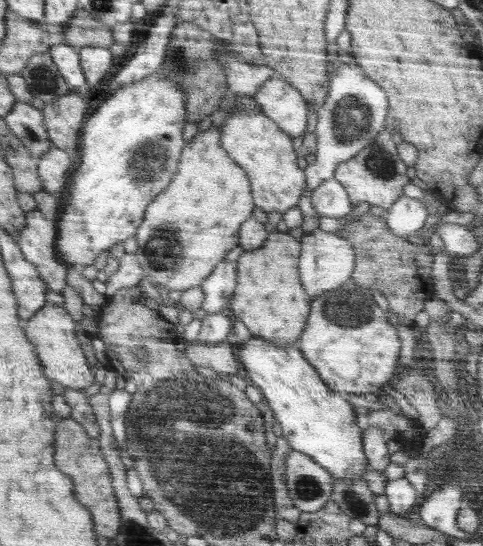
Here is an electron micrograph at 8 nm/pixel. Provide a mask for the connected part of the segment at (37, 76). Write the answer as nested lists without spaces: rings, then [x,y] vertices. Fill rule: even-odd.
[[[51,51],[37,54],[22,75],[27,79],[33,94],[46,104],[56,102],[73,91],[55,63]]]

